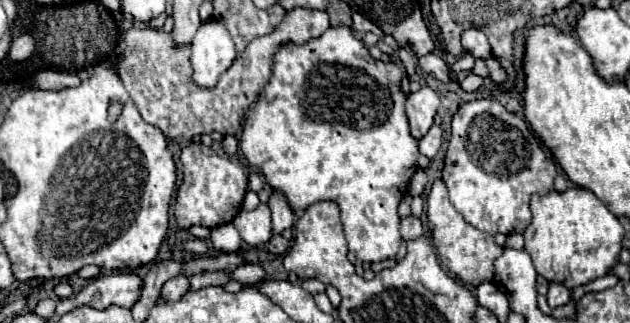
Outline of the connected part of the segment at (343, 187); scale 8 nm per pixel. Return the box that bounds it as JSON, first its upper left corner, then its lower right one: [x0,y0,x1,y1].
[240,25,420,263]

